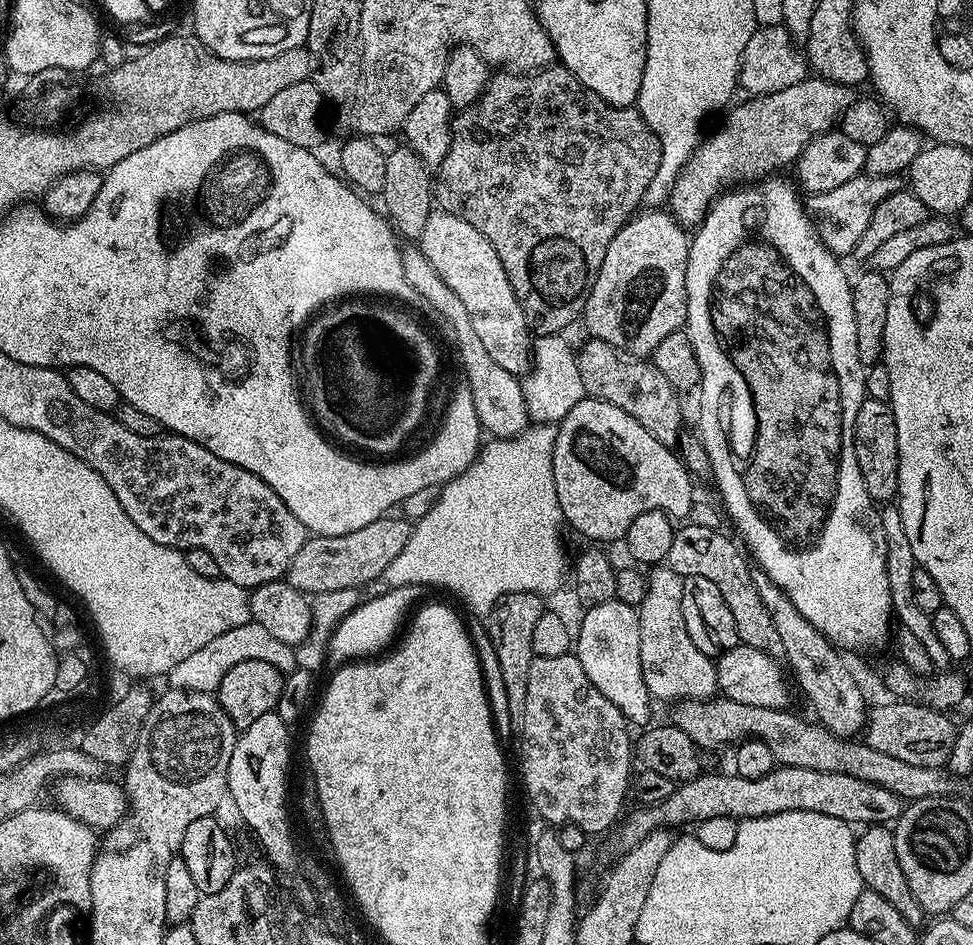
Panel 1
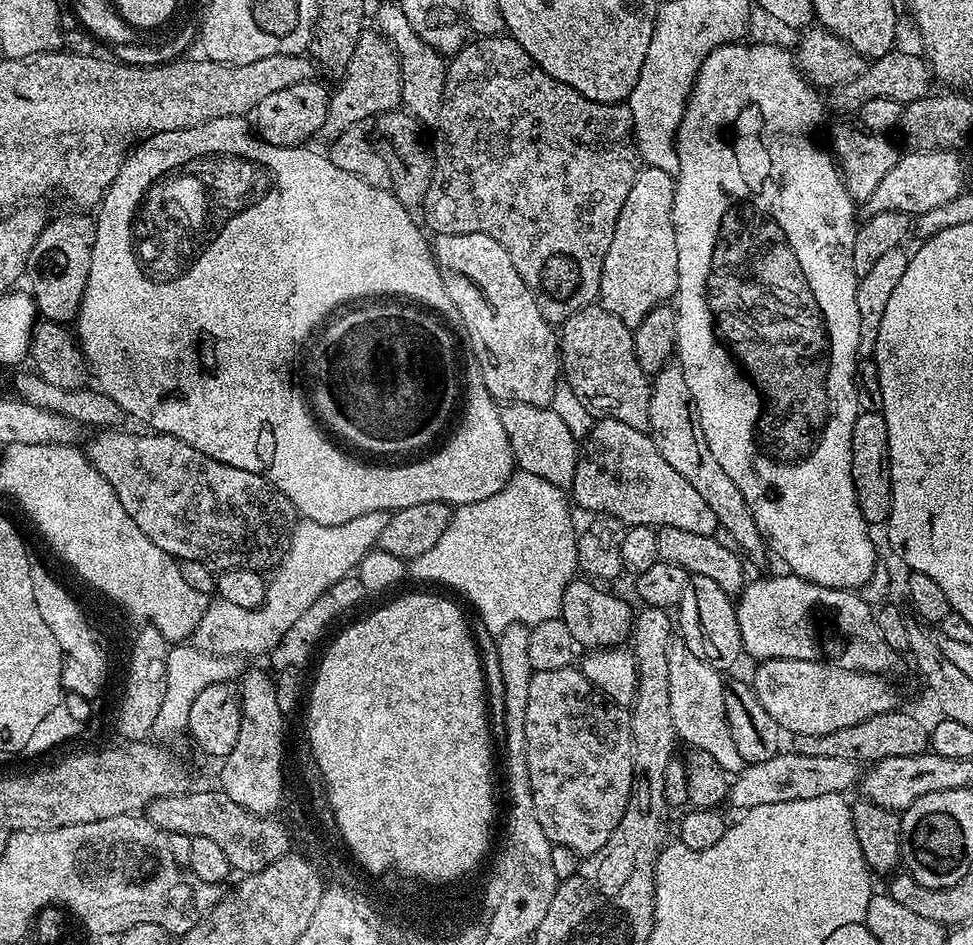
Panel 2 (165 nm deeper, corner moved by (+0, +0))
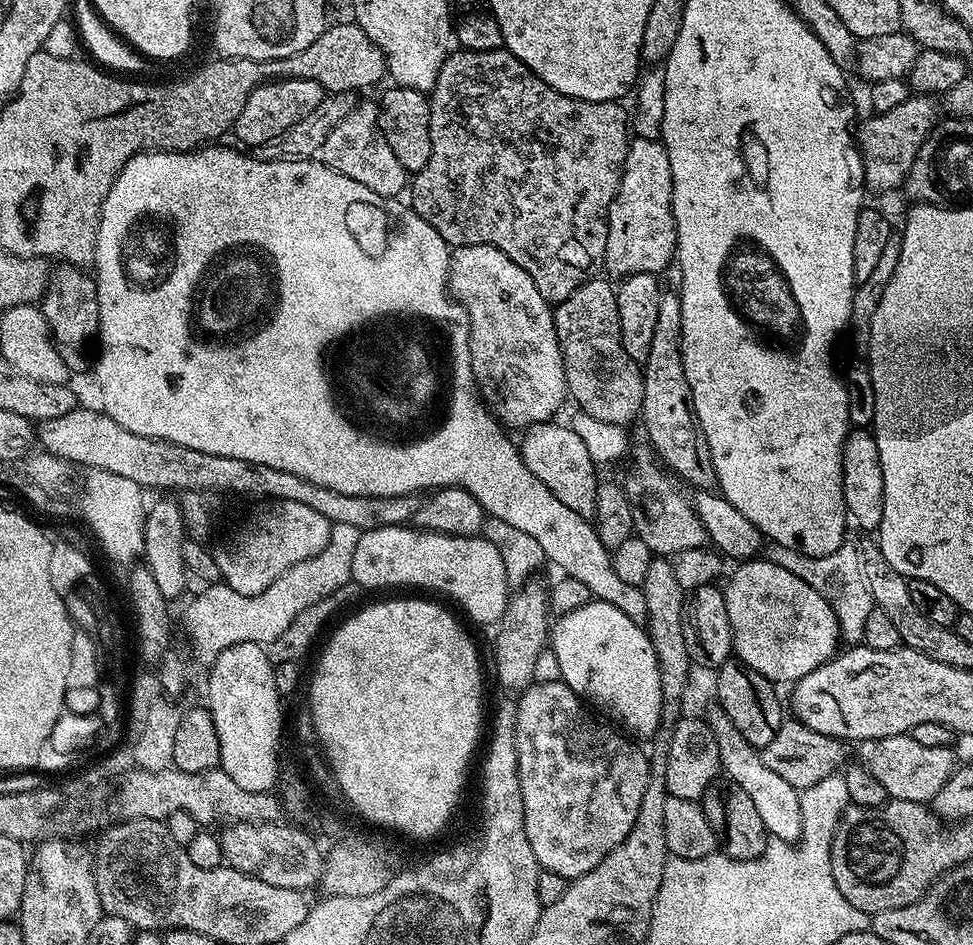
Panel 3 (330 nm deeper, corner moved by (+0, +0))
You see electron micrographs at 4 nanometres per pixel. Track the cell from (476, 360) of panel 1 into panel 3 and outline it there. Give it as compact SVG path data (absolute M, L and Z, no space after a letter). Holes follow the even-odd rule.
M556 423L533 424L527 429L523 433L524 441L519 441L518 444L520 457L526 470L530 470L530 474L534 474L534 478L538 478L538 482L542 482L542 486L546 486L546 490L558 498L558 502L564 503L569 510L574 510L574 514L582 514L582 518L592 520L596 514L598 466L572 427L567 423Z

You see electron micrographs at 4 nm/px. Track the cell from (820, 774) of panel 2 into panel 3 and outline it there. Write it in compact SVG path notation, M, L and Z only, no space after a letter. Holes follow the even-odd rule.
M909 733L884 738L871 748L873 750L868 767L874 774L874 778L877 778L886 788L891 799L929 803L956 768L951 747L919 745Z

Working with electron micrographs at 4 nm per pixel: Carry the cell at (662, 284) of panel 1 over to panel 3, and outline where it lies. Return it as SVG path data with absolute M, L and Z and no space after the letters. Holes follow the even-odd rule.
M636 136L629 143L624 173L608 211L603 271L612 278L639 272L660 274L676 254L676 223L672 213L670 158L659 139Z

